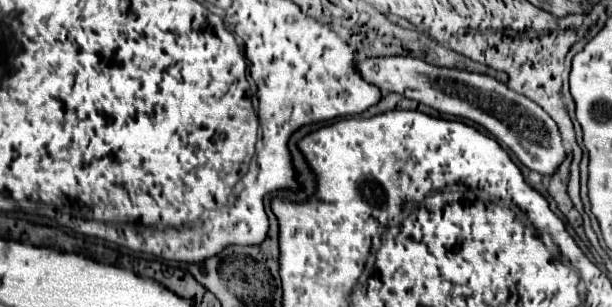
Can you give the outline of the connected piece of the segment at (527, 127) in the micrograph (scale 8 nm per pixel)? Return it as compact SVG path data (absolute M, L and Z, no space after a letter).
M415 57L365 59L359 61L357 67L365 81L375 83L383 93L395 91L423 105L429 105L435 111L483 125L491 135L507 145L523 165L539 171L541 175L551 175L565 157L565 149L553 119L549 119L549 115L545 115L545 111L537 103L519 95L517 91L511 91L505 83L499 83L493 77L471 71L435 67Z

